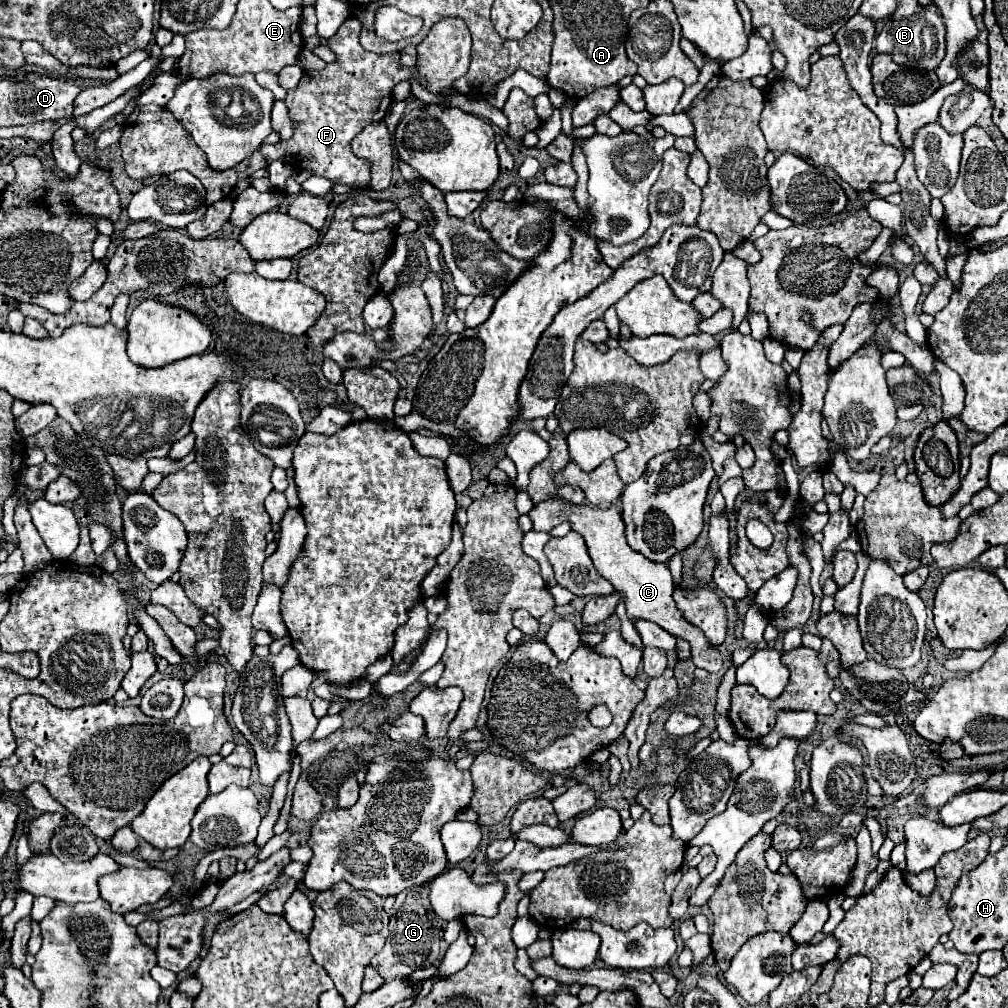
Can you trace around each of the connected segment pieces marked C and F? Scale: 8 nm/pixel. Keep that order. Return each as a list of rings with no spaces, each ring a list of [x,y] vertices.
[[[556,496],[556,498],[550,498],[550,500],[536,504],[534,510],[530,512],[530,518],[534,522],[534,530],[538,530],[538,532],[550,532],[554,526],[558,526],[562,522],[570,522],[572,530],[582,534],[582,538],[586,540],[588,554],[590,554],[596,570],[608,582],[612,582],[614,590],[620,590],[624,594],[624,604],[626,604],[630,620],[638,620],[638,618],[650,620],[654,624],[662,626],[674,638],[682,638],[682,640],[690,642],[692,662],[698,668],[704,668],[708,672],[718,672],[722,668],[720,652],[708,642],[700,628],[692,626],[684,618],[684,614],[678,610],[676,602],[672,600],[674,584],[672,584],[672,576],[670,576],[668,566],[650,562],[640,552],[634,552],[628,546],[626,534],[624,534],[624,522],[620,516],[620,506],[610,506],[606,510],[592,508],[588,504],[576,506],[576,504],[564,502],[562,498]]]
[[[350,16],[340,30],[328,40],[328,48],[336,52],[338,62],[328,64],[318,72],[304,72],[296,90],[286,96],[290,120],[294,122],[294,134],[286,142],[276,146],[262,146],[260,152],[268,162],[282,160],[294,170],[312,170],[316,176],[334,180],[336,184],[368,186],[370,168],[368,162],[352,154],[352,138],[364,130],[364,126],[382,120],[392,106],[392,88],[402,80],[418,80],[428,86],[416,68],[408,68],[400,62],[400,52],[372,54],[362,48],[360,36],[362,24],[356,16]]]

